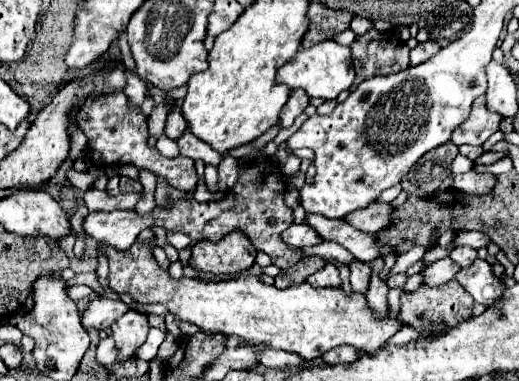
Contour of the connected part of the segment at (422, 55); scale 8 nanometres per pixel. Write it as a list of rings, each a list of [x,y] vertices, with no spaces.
[[[428,40],[428,42],[424,42],[424,44],[418,44],[418,46],[410,52],[410,64],[416,66],[416,64],[420,64],[420,62],[426,62],[426,60],[432,58],[432,54],[436,54],[438,50],[440,50],[440,46],[438,46],[436,42],[432,42],[432,40]]]

